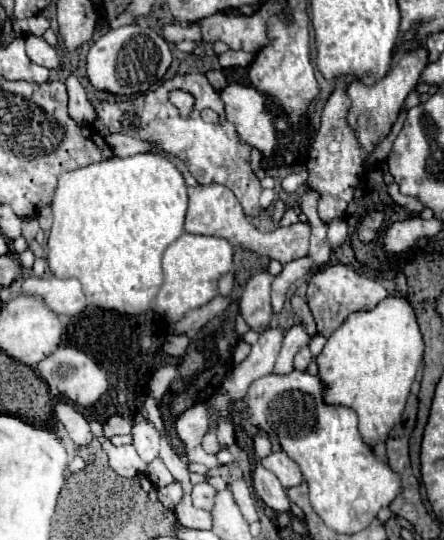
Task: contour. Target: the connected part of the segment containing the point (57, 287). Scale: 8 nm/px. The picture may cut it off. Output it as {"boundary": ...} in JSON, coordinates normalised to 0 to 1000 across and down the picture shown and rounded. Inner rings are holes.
{"boundary":[[[63,511],[50,522],[54,544],[90,548],[113,574],[144,585],[171,585],[194,570],[194,552],[185,544],[176,519],[140,519],[140,515],[86,515]]]}

